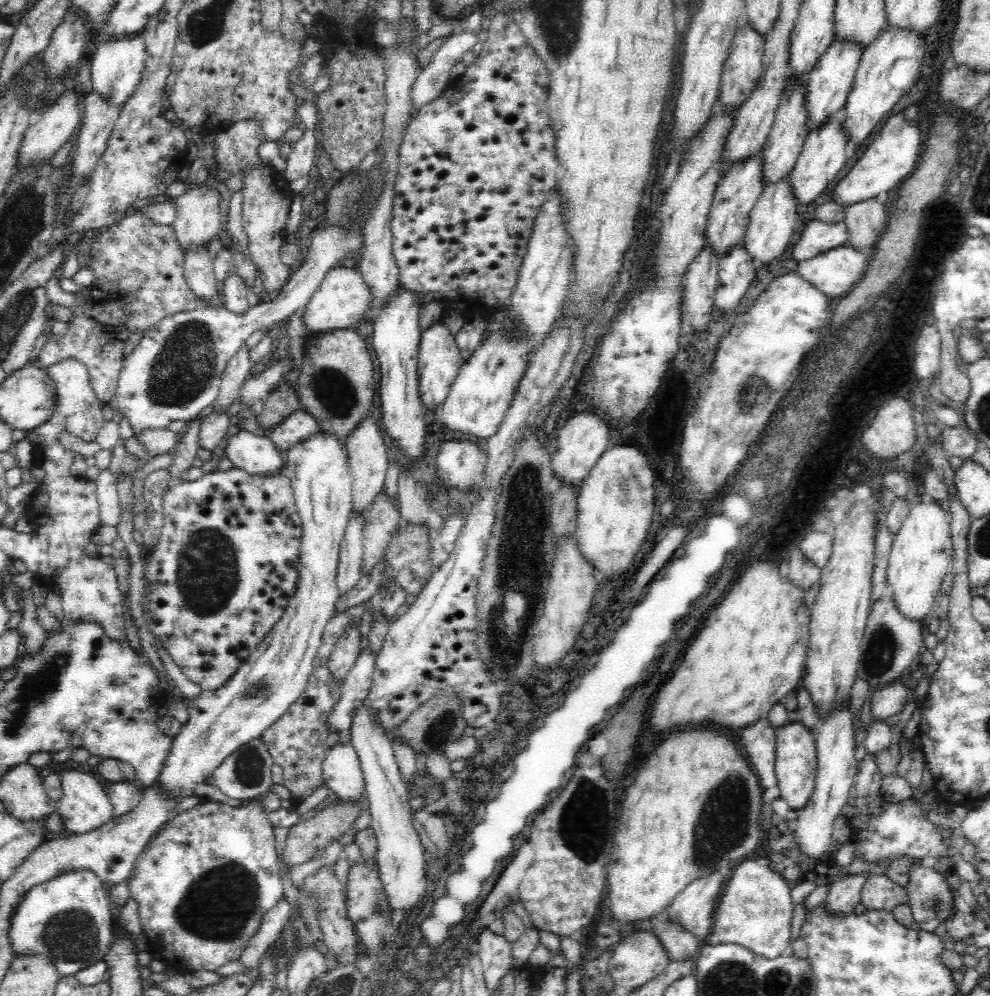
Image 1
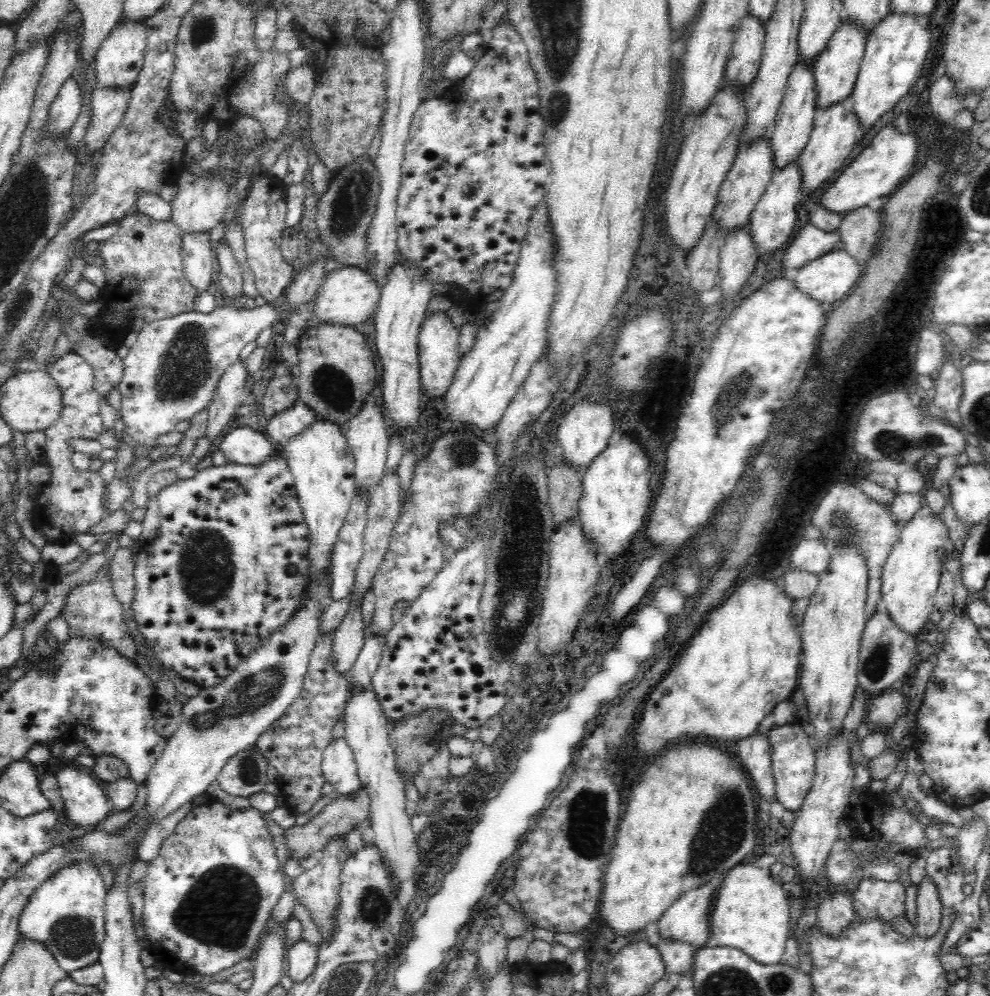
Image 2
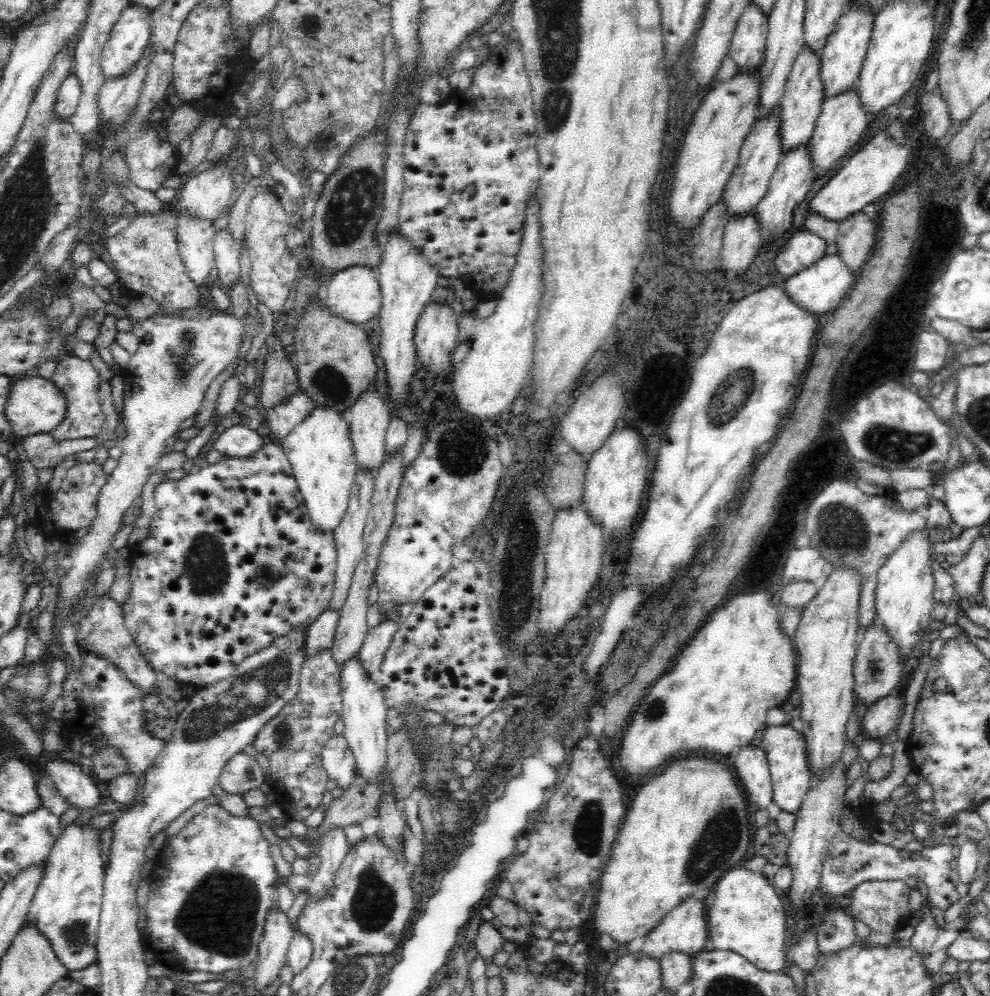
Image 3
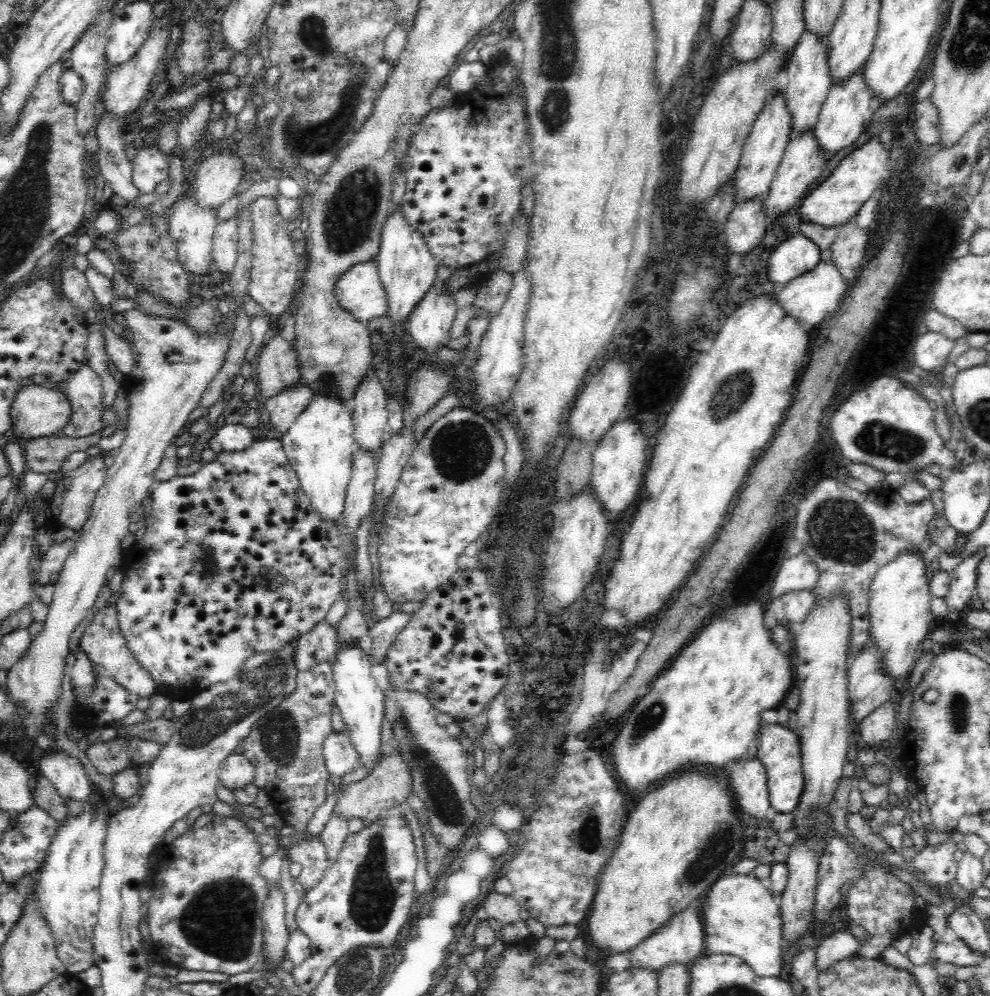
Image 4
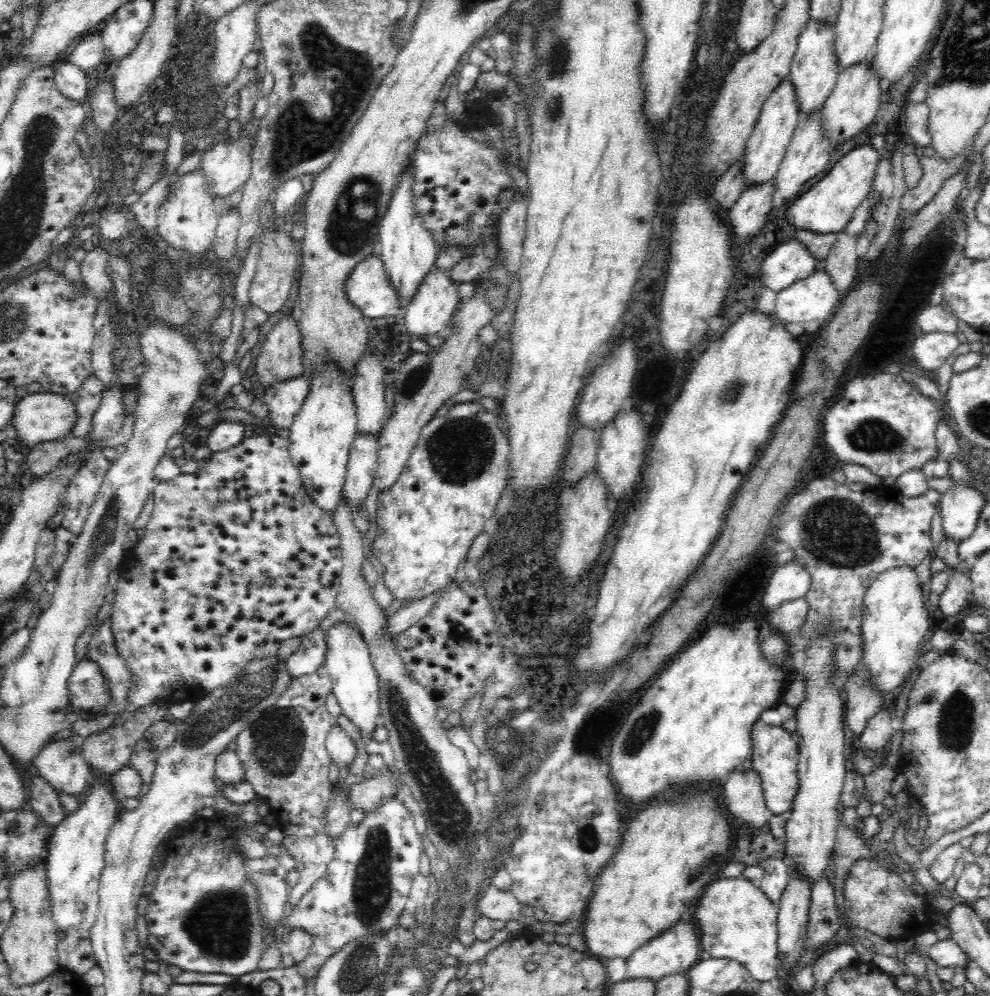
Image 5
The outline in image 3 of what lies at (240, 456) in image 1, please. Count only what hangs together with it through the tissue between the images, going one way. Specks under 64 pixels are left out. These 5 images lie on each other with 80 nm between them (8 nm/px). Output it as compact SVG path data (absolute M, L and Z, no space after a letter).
M244 425L230 426L226 428L216 440L212 447L220 454L226 456L250 456L250 454L264 443L264 440L255 430Z

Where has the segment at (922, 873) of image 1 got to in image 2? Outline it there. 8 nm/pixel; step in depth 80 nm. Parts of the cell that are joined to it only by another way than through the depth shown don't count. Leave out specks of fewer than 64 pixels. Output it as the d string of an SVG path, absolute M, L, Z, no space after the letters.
M928 877L917 888L917 925L915 926L915 934L920 939L929 939L938 932L940 913L944 913L944 910L940 905L936 885Z

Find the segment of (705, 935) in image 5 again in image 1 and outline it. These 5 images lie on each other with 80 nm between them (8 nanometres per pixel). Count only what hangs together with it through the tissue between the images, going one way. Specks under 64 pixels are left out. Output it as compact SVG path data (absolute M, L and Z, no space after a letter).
M744 859L731 870L724 883L719 902L713 914L712 932L718 934L720 944L737 944L766 960L772 960L786 954L790 945L790 922L794 905L790 899L790 888L784 878L776 873L765 861Z

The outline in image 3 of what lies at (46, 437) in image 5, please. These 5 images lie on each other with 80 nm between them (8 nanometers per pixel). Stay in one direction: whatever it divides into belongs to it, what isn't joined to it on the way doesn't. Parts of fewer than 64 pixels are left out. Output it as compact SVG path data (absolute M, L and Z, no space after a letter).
M38 375L29 379L25 377L15 379L6 404L5 413L11 430L21 438L33 434L51 433L60 426L67 411L65 394L51 380L38 377Z

